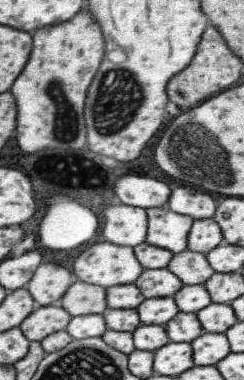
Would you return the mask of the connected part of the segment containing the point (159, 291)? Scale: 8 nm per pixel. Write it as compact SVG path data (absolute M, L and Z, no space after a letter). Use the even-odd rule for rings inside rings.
M157 268L156 270L145 269L136 279L135 285L146 299L173 297L184 284L167 268Z

